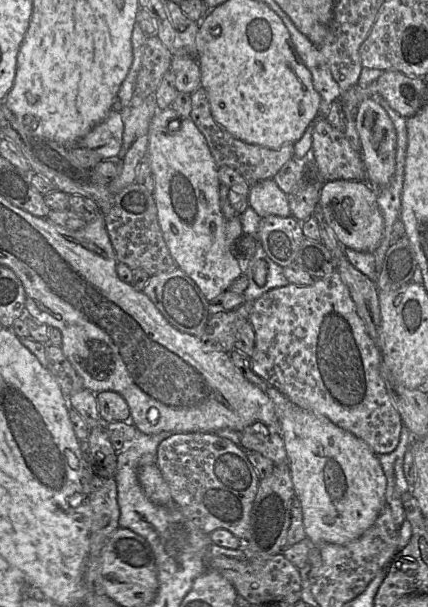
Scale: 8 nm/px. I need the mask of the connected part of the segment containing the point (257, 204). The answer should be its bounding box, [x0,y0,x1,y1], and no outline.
[248,179,291,218]

